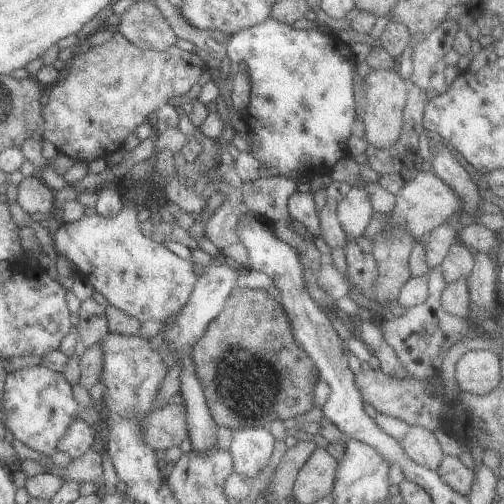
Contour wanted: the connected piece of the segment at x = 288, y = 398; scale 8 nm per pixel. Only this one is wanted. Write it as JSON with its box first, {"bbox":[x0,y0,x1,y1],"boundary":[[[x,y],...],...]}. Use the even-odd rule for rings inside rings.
{"bbox":[190,287,318,429],"boundary":[[[235,287],[227,296],[219,314],[193,343],[190,357],[206,405],[217,427],[266,429],[274,420],[296,418],[312,408],[312,390],[318,381],[318,370],[293,338],[289,319],[282,306],[267,296],[263,289]]]}

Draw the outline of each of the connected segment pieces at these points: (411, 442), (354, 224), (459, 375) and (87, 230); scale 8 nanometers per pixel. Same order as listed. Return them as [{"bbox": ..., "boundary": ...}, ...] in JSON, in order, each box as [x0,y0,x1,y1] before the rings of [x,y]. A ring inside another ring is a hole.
[{"bbox":[398,425,444,470],"boundary":[[[417,425],[410,426],[398,443],[409,460],[426,469],[435,470],[444,455],[433,433]]]},{"bbox":[335,186,373,238],"boundary":[[[352,186],[337,201],[335,216],[347,238],[368,234],[368,224],[373,210],[363,187]]]},{"bbox":[455,349,502,395],"boundary":[[[484,349],[466,351],[455,362],[457,386],[474,395],[491,392],[502,380],[499,359],[499,354]]]},{"bbox":[52,200,197,323],"boundary":[[[123,200],[121,210],[112,217],[82,215],[72,223],[55,230],[52,243],[59,255],[65,256],[93,284],[107,304],[128,314],[140,323],[154,320],[164,323],[175,316],[187,302],[197,276],[189,258],[180,259],[160,243],[141,234],[137,202]]]}]

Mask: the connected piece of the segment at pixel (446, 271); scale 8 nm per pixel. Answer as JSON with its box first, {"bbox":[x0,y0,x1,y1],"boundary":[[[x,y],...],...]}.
{"bbox":[439,240,474,284],"boundary":[[[457,240],[451,244],[446,257],[440,262],[439,266],[446,284],[456,280],[466,280],[474,263],[472,253]]]}

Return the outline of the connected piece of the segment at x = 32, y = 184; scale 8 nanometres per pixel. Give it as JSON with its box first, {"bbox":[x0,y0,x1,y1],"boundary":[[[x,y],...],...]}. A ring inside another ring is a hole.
{"bbox":[15,175,55,216],"boundary":[[[33,175],[23,177],[15,186],[17,189],[16,202],[21,210],[27,214],[39,212],[39,216],[46,216],[55,207],[54,191],[40,178]]]}

